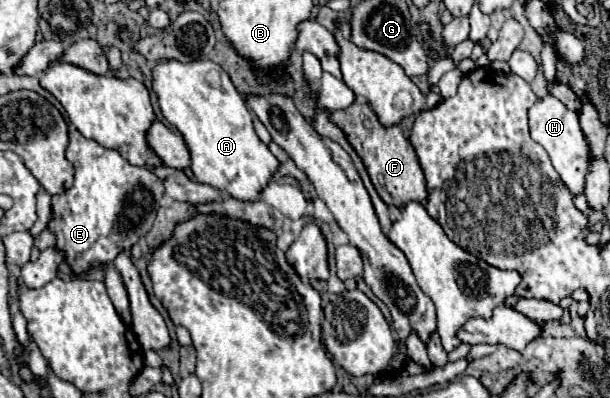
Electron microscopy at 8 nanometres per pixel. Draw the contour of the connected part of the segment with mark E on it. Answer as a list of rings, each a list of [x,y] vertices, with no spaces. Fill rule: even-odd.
[[[70,125],[68,159],[74,163],[74,185],[66,193],[52,197],[54,219],[48,229],[58,237],[58,247],[66,251],[66,263],[82,273],[94,263],[112,263],[120,251],[128,251],[140,235],[146,235],[164,197],[164,185],[148,167],[130,165],[118,151],[106,149],[86,139]]]

